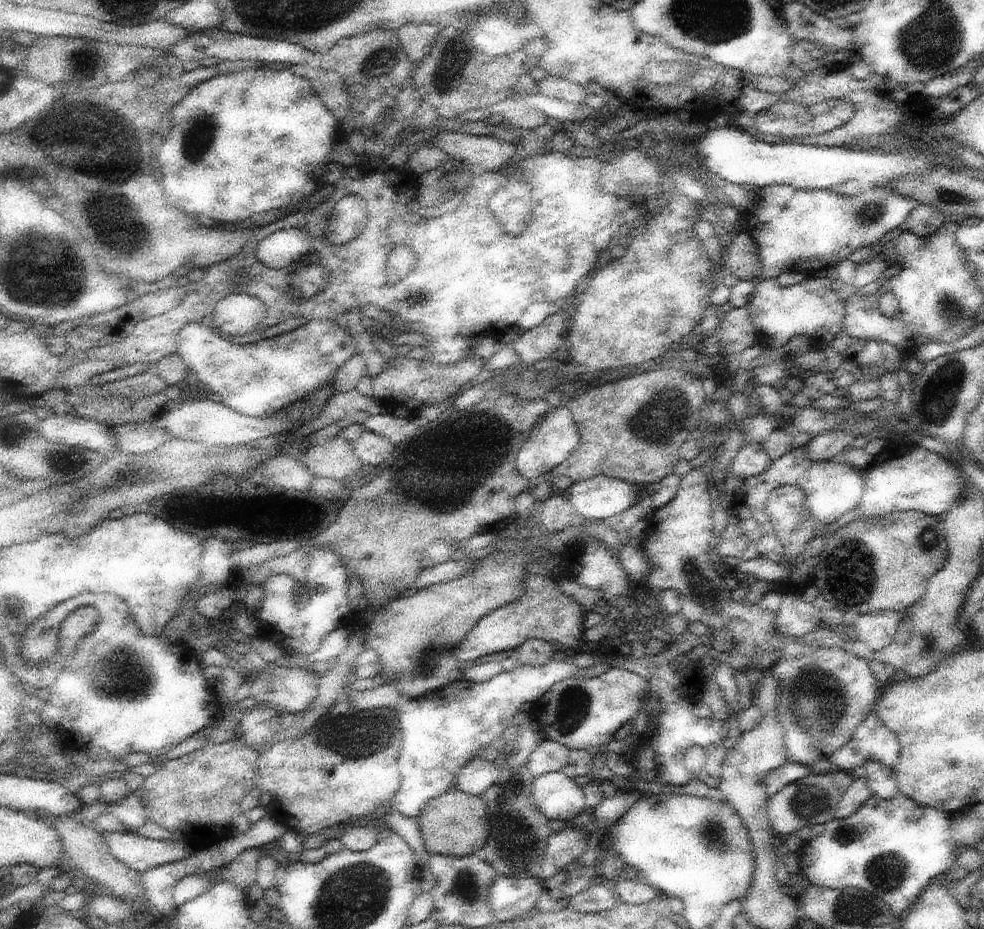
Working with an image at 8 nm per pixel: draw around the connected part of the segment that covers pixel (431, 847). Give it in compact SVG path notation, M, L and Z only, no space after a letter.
M454 788L430 799L418 818L429 854L444 857L465 857L486 844L490 834L489 810L482 797Z

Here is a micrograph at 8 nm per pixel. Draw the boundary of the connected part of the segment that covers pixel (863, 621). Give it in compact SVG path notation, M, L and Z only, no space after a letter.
M892 609L860 614L855 620L858 639L866 642L872 651L878 652L894 642L901 619L901 614Z

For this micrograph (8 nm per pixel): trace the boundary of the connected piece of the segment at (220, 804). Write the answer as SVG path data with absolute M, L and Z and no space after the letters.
M235 737L165 761L142 786L146 791L140 799L148 822L156 822L171 832L173 837L165 841L184 841L194 851L230 838L237 830L233 818L244 813L242 801L259 782L259 756L259 748L246 746Z

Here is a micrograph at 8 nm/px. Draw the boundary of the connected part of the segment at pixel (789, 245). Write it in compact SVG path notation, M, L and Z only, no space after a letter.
M777 184L767 186L759 195L756 207L743 212L740 218L742 222L747 223L744 229L756 239L763 271L750 280L738 279L736 286L731 288L731 303L734 307L745 307L753 297L756 285L764 279L777 277L786 271L802 272L808 276L808 274L813 275L817 271L835 267L858 248L870 247L885 234L892 232L894 228L905 227L906 219L916 206L916 202L912 199L893 193L886 187L874 185L867 187L856 197L841 196L835 189L811 191Z

